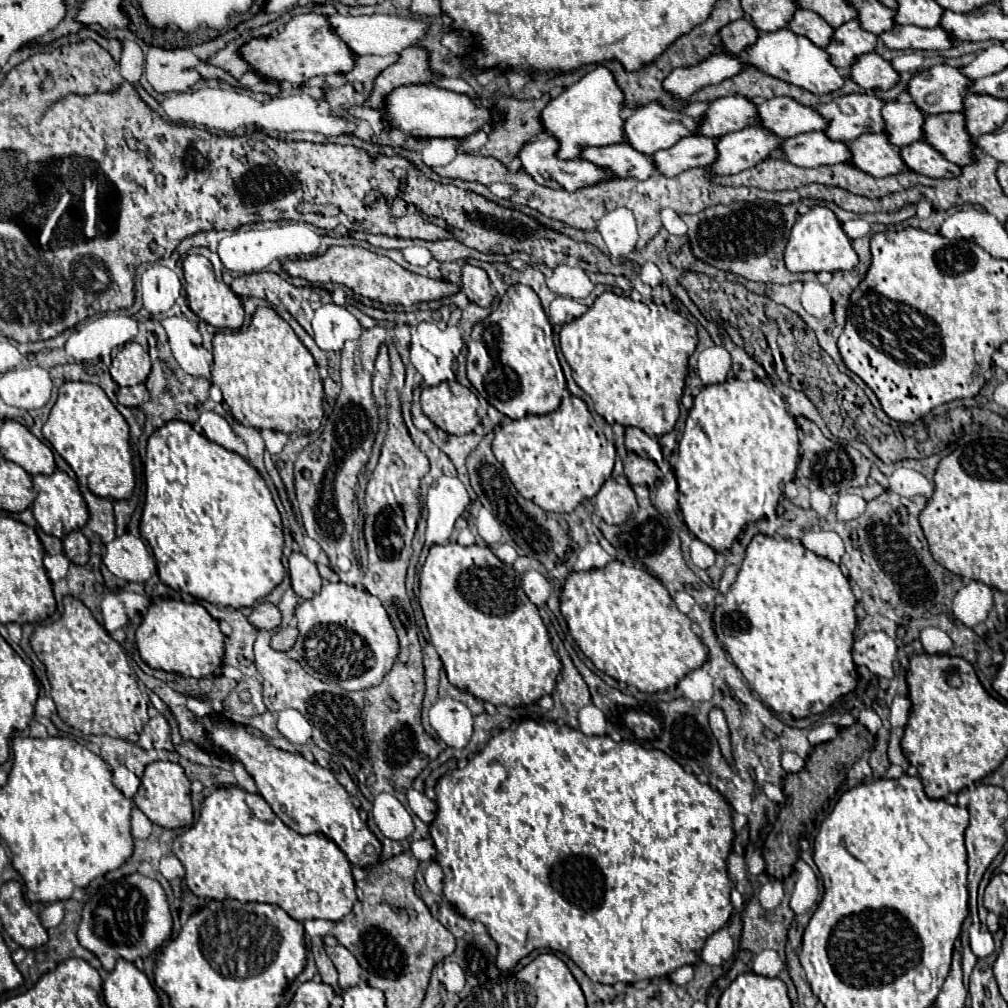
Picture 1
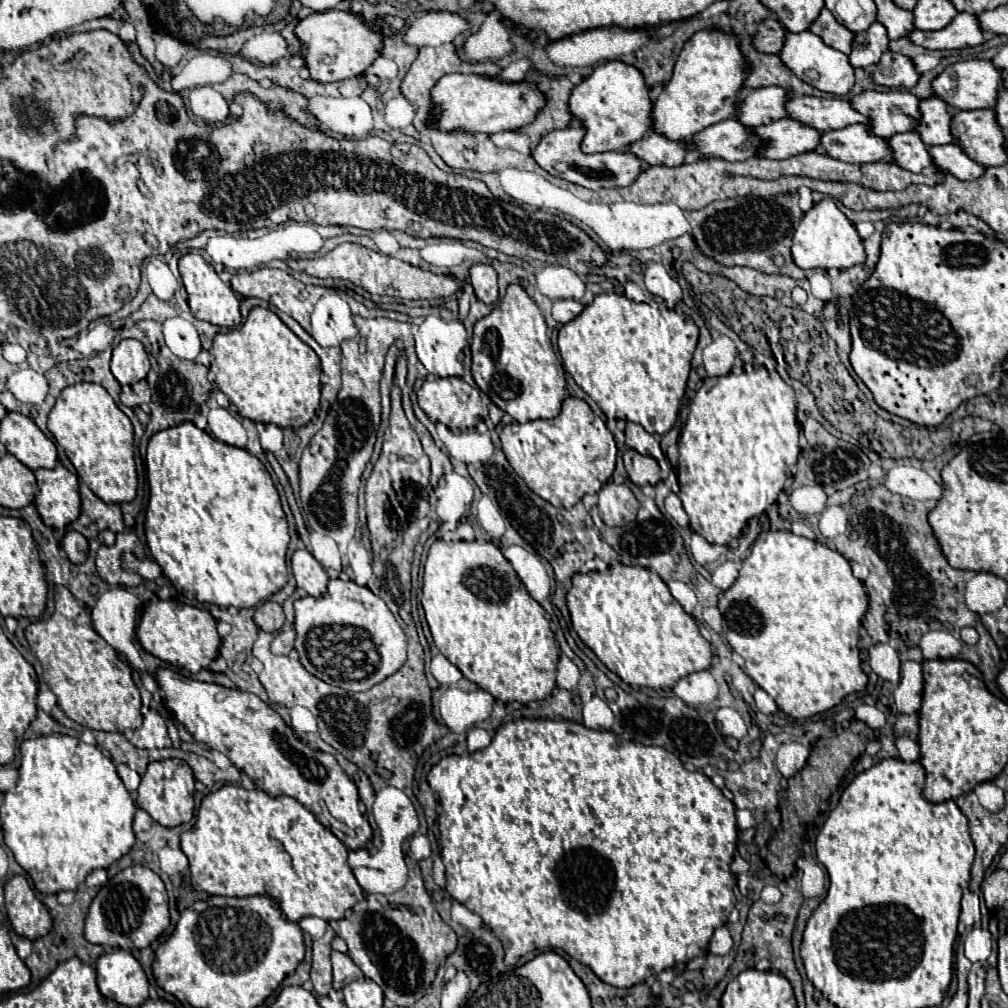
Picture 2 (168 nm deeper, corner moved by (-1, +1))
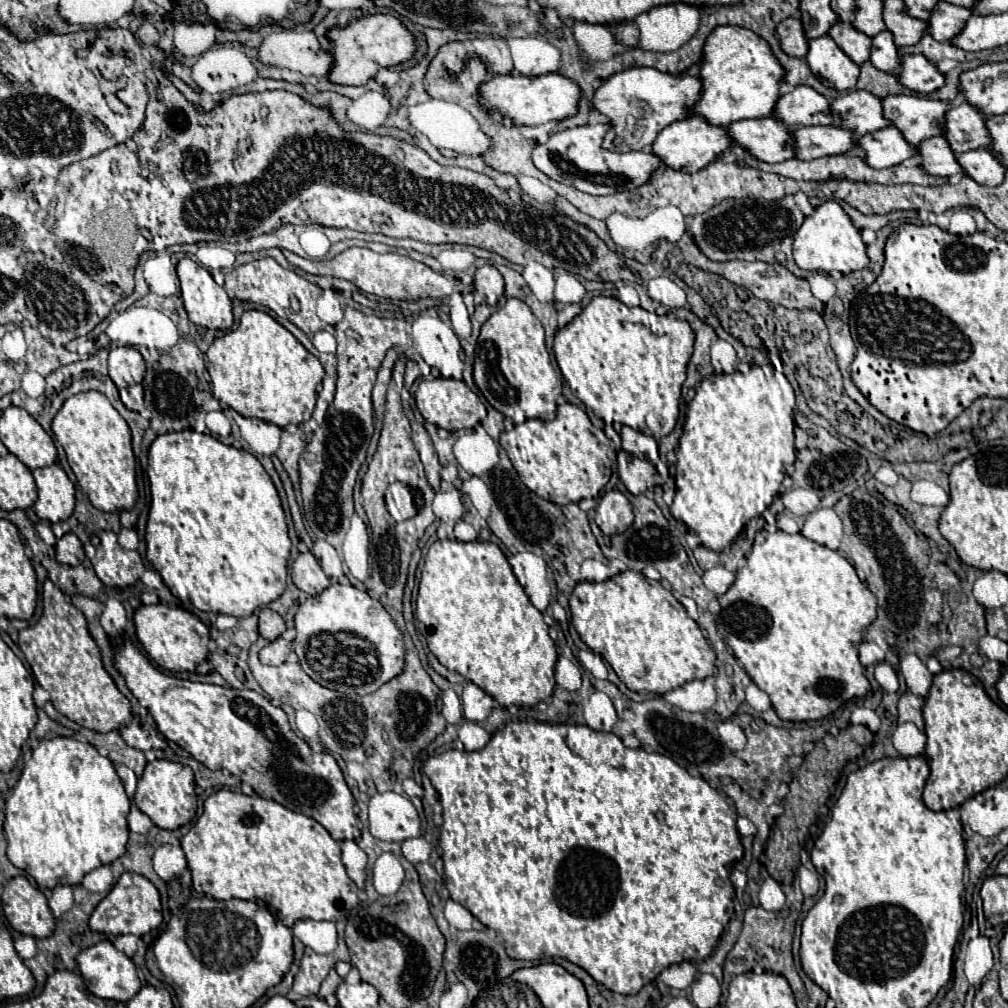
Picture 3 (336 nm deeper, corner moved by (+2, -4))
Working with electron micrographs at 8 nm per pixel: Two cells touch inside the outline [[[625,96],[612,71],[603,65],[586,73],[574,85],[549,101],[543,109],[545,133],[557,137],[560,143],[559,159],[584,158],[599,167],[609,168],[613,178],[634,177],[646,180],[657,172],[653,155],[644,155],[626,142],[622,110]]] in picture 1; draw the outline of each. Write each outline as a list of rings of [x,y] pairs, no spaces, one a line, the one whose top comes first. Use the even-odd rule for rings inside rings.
[[[603,65],[586,73],[574,85],[549,101],[543,109],[545,133],[557,137],[560,143],[559,159],[581,158],[587,147],[607,147],[626,141],[625,121],[622,110],[625,96],[612,71]]]
[[[626,141],[607,147],[587,147],[581,158],[599,164],[599,167],[609,168],[613,178],[634,177],[646,180],[657,172],[653,155],[636,151],[636,148]]]

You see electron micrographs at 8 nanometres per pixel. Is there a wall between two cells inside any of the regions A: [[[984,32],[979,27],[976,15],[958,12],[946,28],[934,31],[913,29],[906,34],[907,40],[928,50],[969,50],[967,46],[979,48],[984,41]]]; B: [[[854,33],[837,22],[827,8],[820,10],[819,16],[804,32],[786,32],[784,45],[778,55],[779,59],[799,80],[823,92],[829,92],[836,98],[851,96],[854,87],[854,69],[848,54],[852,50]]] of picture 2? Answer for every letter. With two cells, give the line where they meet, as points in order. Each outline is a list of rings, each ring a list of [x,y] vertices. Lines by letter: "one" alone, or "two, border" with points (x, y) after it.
A: one
B: two, border (807, 29), (812, 31), (824, 43), (847, 55)

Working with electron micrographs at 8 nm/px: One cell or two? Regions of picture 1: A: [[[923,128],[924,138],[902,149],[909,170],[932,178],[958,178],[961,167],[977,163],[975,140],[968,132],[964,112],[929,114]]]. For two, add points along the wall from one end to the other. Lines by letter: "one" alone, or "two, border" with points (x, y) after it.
A: two, border (923, 139), (930, 142), (949, 160), (955, 162), (960, 167)

